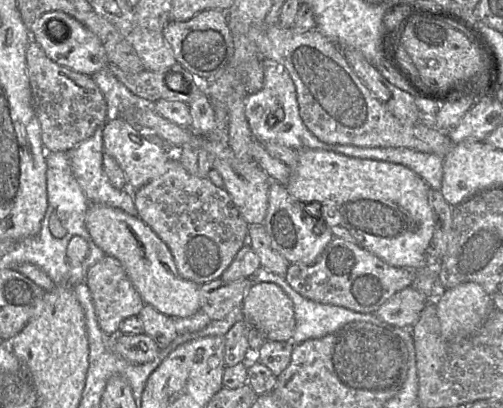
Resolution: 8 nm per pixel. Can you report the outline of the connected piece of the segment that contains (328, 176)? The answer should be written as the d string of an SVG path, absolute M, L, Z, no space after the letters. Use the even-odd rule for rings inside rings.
M324 149L297 152L297 162L291 166L292 173L285 186L299 201L320 204L321 217L333 236L359 245L394 267L418 270L428 262L437 220L428 199L430 187L421 176L400 163L351 157Z

